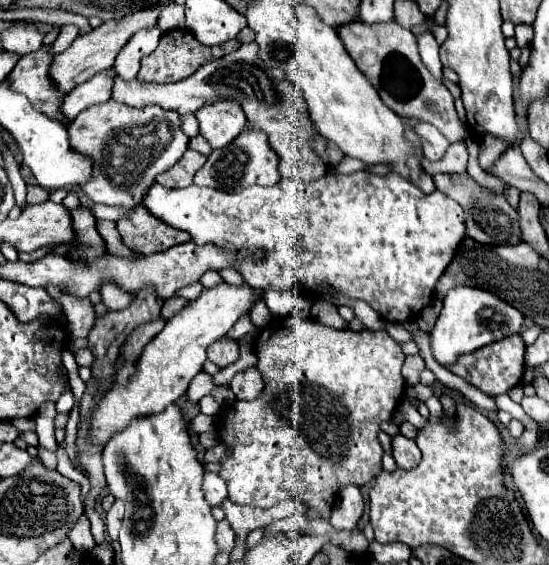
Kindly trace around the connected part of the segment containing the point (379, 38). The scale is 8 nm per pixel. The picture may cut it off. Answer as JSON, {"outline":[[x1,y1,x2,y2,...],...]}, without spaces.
{"outline":[[394,19,390,23,362,23,354,21,340,27,340,39,358,65,358,69,372,81,382,101,394,109,400,117,416,117,432,123,450,143,470,137,470,127,458,119,454,109,454,97,422,63,416,47,416,37,410,29,404,29]]}

